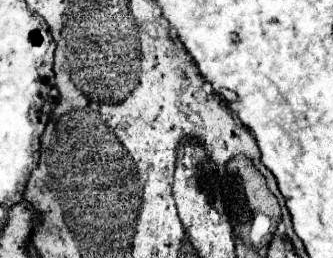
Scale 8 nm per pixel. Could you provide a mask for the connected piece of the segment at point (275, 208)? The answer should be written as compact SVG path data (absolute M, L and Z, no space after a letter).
M236 156L230 164L236 166L236 172L242 178L248 206L260 208L264 214L268 214L272 218L272 232L274 232L274 228L280 220L280 204L278 204L276 196L268 190L266 178L256 170L256 166L250 160L246 160L246 156Z

